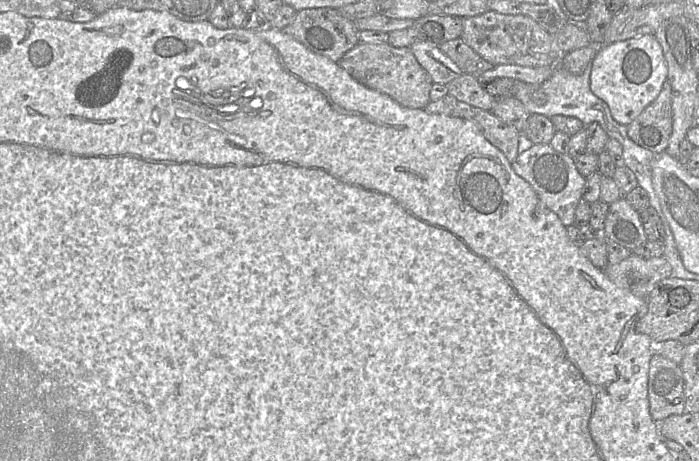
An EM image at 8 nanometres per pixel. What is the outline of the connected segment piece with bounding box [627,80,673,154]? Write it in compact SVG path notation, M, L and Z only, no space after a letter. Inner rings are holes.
M666 80L657 98L627 125L627 132L637 145L658 154L668 146L672 123L672 90Z

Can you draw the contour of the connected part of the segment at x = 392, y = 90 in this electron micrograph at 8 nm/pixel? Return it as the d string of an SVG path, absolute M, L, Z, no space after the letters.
M358 43L337 63L361 84L388 95L407 108L424 108L430 102L432 79L418 63L410 47L396 48L389 43Z

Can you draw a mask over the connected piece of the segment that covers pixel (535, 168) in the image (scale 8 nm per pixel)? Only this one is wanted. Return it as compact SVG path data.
M533 144L519 153L512 168L531 185L541 204L558 215L565 227L575 224L575 210L583 196L586 178L579 173L570 155L557 152L550 144Z

